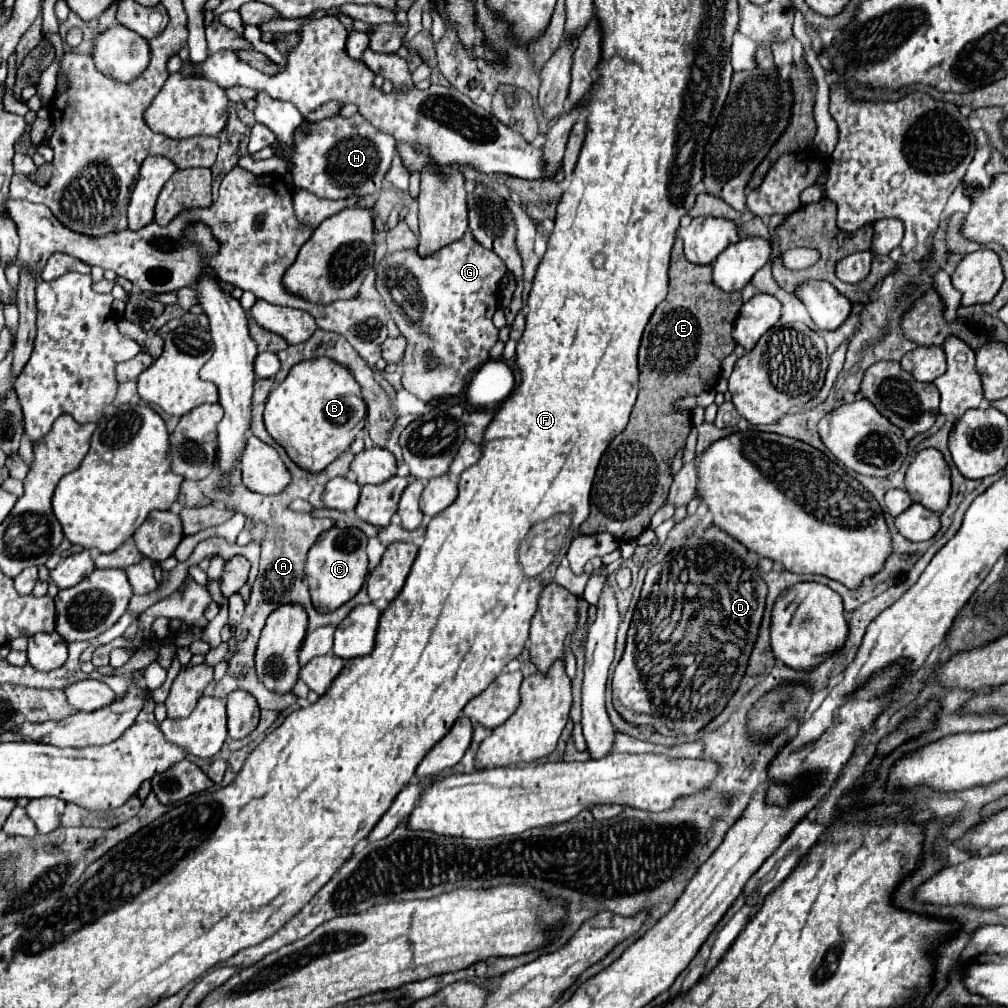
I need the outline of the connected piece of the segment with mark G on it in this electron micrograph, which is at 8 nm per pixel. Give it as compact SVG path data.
M466 231L462 239L426 257L422 257L414 249L404 249L394 251L380 261L380 265L376 267L374 287L386 303L390 317L398 325L402 337L408 341L406 355L402 361L402 385L408 393L428 403L435 398L457 396L463 392L468 383L468 375L472 375L482 363L488 361L488 351L498 341L498 329L492 323L492 315L498 309L498 283L504 275L504 261L496 253L480 247L472 239L470 231Z

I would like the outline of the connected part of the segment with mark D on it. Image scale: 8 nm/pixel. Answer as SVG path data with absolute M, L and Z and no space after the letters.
M710 525L704 529L702 535L692 535L688 537L680 549L672 551L670 555L666 555L660 563L652 565L644 577L644 587L642 587L642 595L640 601L636 603L634 609L634 617L626 635L626 647L622 653L622 659L618 661L616 669L614 669L614 677L612 677L612 705L614 709L620 713L622 719L626 721L634 721L636 715L648 715L654 717L658 721L662 721L672 733L676 735L696 735L700 729L704 729L714 717L718 717L724 707L728 705L728 701L732 699L732 695L736 693L736 689L740 687L740 681L746 673L748 667L748 659L750 653L754 649L754 643L758 639L758 629L764 617L764 609L766 609L766 595L768 595L768 585L760 575L760 567L758 567L758 555L750 553L740 541L736 541L734 537L730 537L728 533L724 533L722 529L718 529L716 525Z

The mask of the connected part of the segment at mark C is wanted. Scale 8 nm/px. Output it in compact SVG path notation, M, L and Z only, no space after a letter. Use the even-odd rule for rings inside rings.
M334 525L332 529L324 531L318 541L310 547L308 559L304 565L304 573L308 579L312 603L318 611L330 613L336 611L340 605L350 601L362 587L364 577L368 573L368 555L366 555L368 537L358 527L348 525Z

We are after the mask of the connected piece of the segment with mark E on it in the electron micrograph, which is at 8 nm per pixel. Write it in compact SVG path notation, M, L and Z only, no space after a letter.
M676 237L668 297L650 317L640 345L638 399L626 429L612 439L600 459L590 495L590 517L580 525L580 533L610 531L620 541L632 541L666 503L672 485L670 461L686 443L692 427L690 413L674 413L672 403L684 395L710 391L716 385L722 359L736 347L736 341L732 345L732 327L740 307L740 293L718 289L712 281L712 265L690 263L682 253L680 237Z

